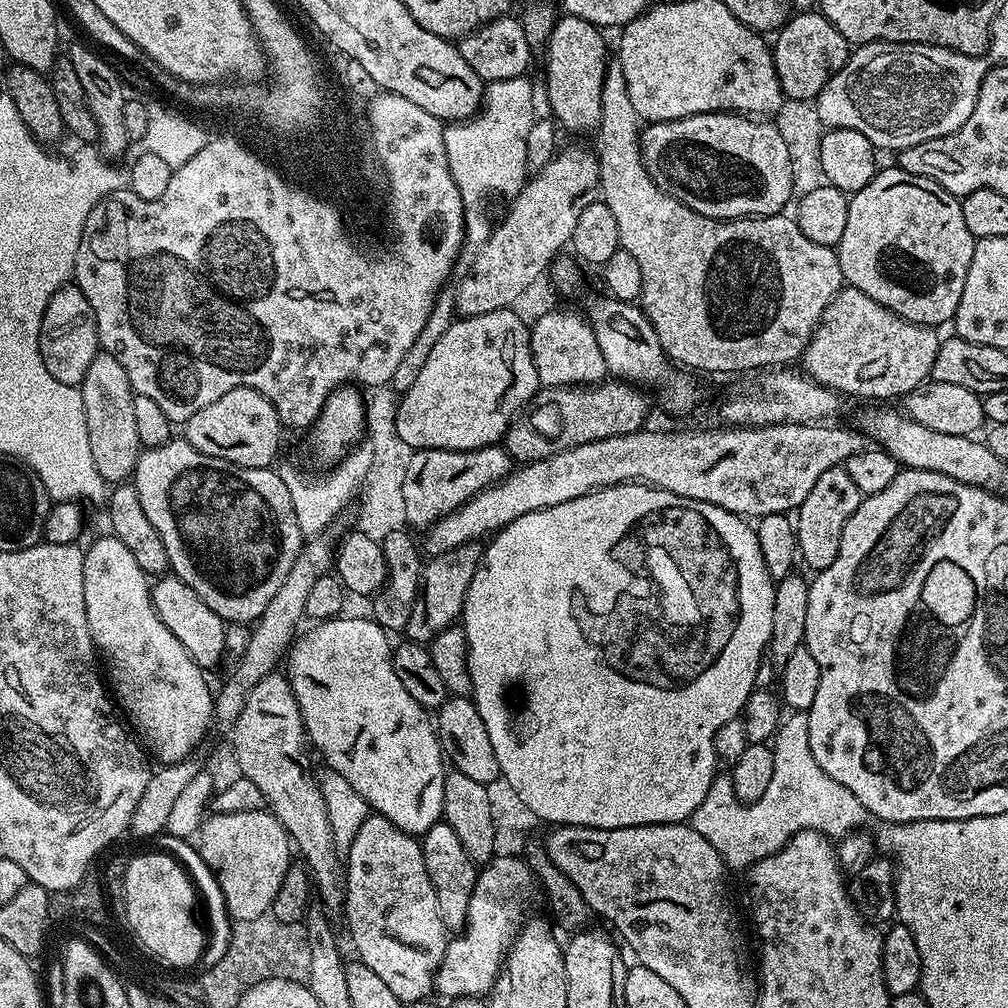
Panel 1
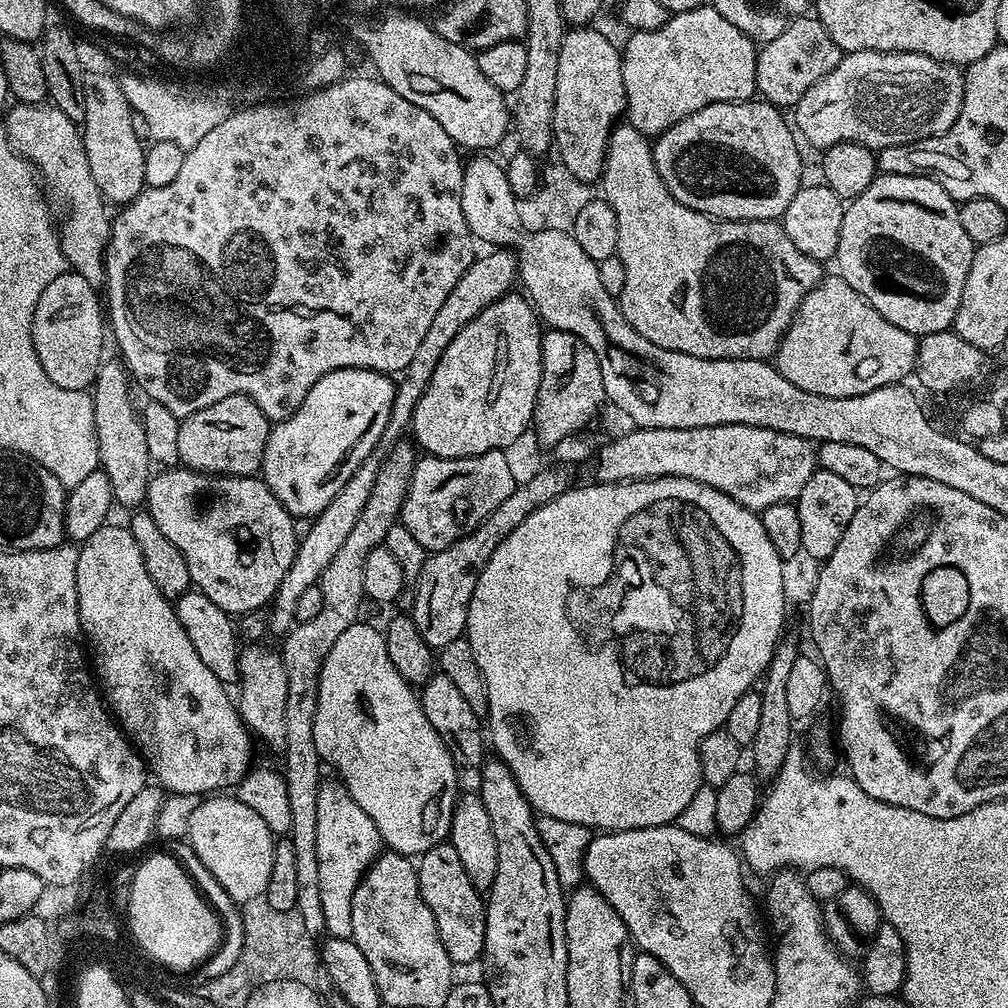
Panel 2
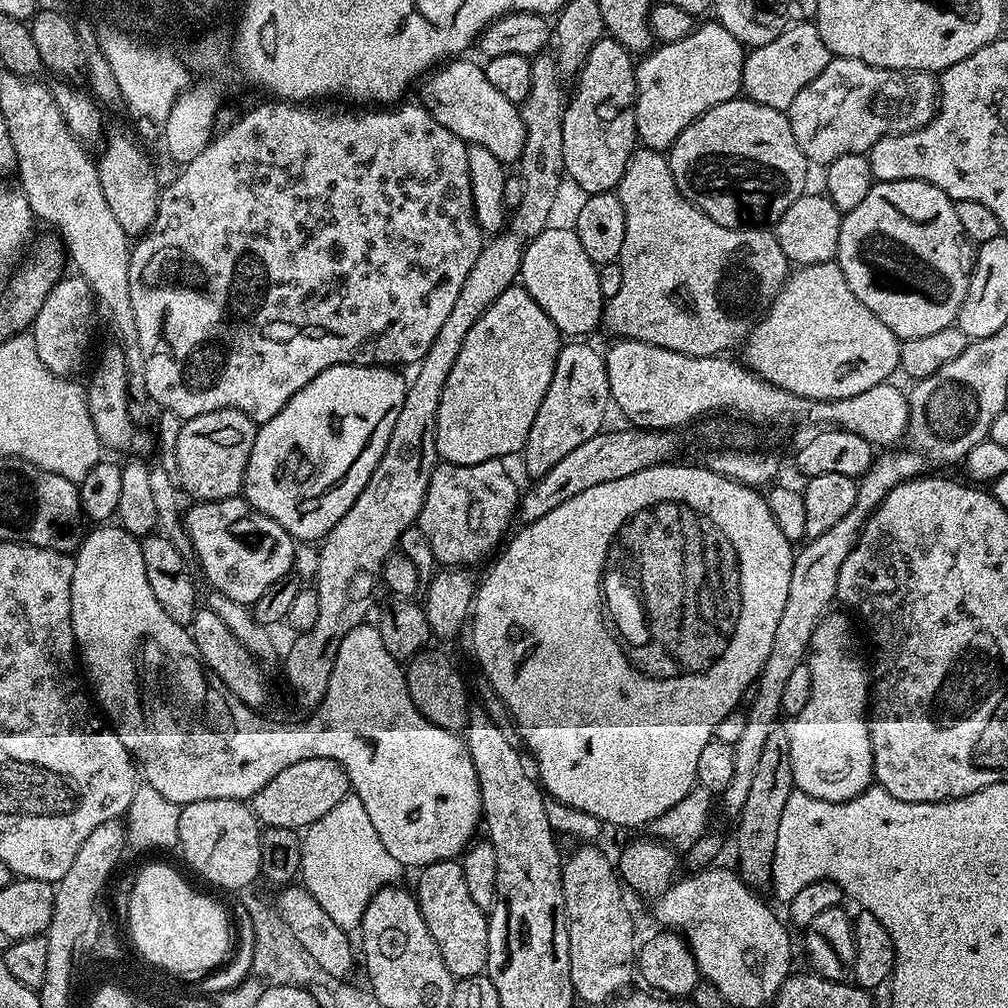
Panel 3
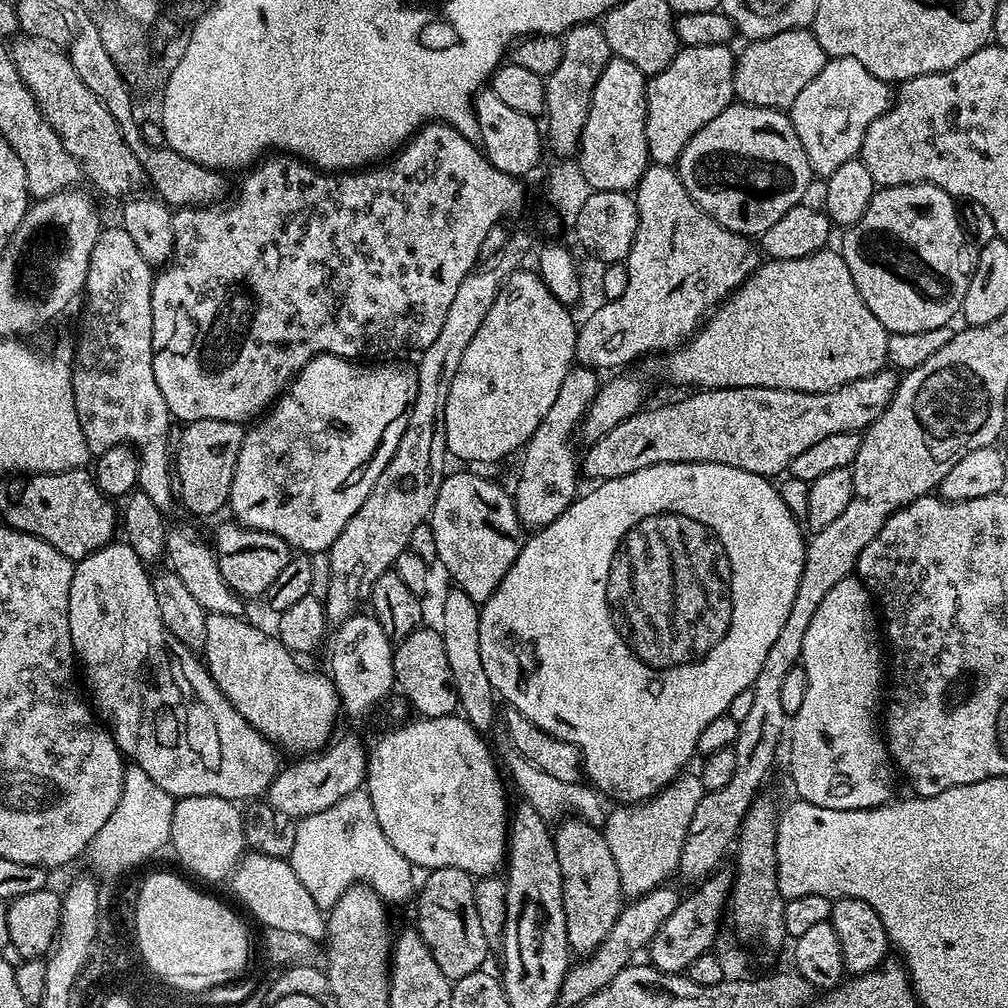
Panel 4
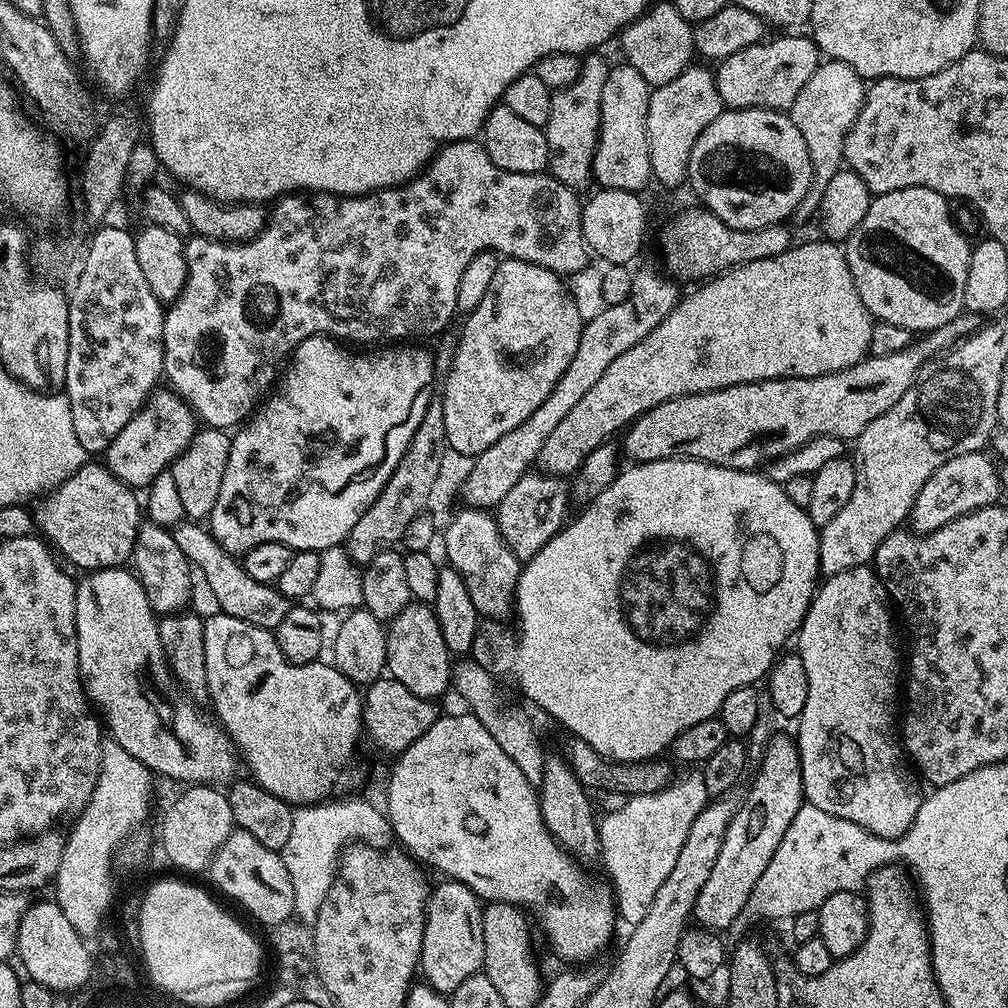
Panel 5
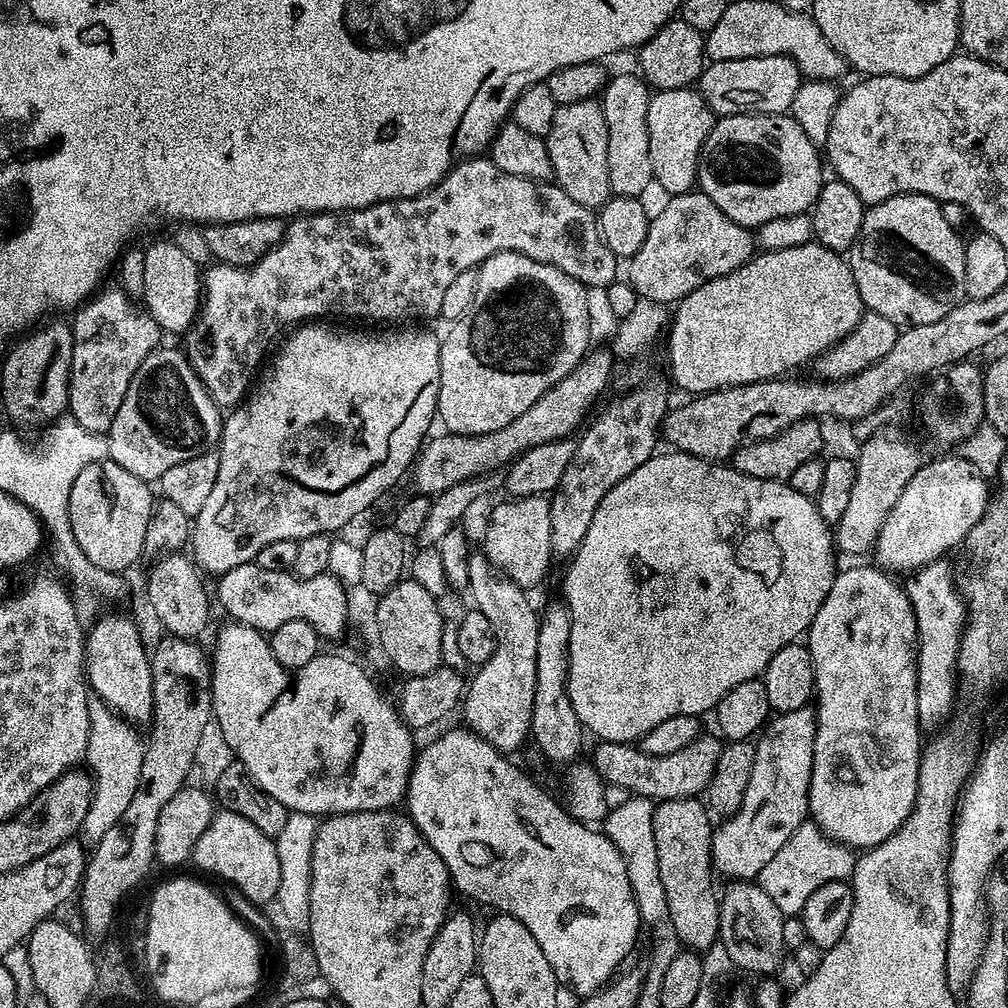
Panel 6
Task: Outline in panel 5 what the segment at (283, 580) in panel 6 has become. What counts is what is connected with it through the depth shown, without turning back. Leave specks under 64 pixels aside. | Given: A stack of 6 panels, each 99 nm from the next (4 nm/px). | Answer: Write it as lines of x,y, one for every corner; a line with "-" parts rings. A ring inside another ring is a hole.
185,522
171,529
174,542
178,542
182,554
186,554
193,569
204,575
204,584
210,595
216,599
216,608
234,618
242,618
242,622
250,622
259,628
274,630
286,618
290,602
271,584
263,584
250,574
231,552
227,552
212,536
211,531
203,523

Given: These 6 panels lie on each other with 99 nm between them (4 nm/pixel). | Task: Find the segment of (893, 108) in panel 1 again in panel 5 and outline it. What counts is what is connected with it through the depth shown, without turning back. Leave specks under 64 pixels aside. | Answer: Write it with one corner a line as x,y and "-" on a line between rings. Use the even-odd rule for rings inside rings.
829,59
821,62
814,70
814,74
810,74
810,82
806,82
806,86
802,86
802,90
798,90
798,98
794,98
790,115
794,126
798,126
803,140
806,141
806,150
810,150
812,185
806,198
802,198
802,202
798,202
798,206
793,210
791,214
793,221
797,220
798,223
804,224
807,220
815,221
817,219
822,206
822,194
826,194
826,186
829,184
830,178
834,178
834,174
838,174
840,169
845,167
844,143
846,142
846,134
850,130
850,126
854,126
854,122
862,110
865,91
866,81
863,76
859,76
850,66
846,66
846,62

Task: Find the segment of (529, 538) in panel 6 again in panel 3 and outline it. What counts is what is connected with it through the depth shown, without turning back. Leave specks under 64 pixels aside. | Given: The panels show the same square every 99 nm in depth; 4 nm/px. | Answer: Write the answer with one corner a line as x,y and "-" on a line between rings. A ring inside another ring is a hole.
568,342
558,354
558,362
554,366
554,378
550,378
550,386
546,390
546,398
542,398
542,406
538,406
538,414
534,414
534,426
530,426
530,434
522,449
524,468
532,478
544,476
561,458
566,458
570,450
582,446
582,442
590,442
605,427
604,415
610,409
608,394
608,371
604,365
604,356
596,353
588,342

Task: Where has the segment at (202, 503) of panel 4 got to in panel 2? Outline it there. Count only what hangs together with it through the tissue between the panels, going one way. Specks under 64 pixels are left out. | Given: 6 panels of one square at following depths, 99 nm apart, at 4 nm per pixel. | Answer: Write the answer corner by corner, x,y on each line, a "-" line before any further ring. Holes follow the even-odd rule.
227,396
214,406
206,406
194,414
183,417
178,430
180,464
195,472
210,472
218,476
256,476
266,450
270,422
249,396

